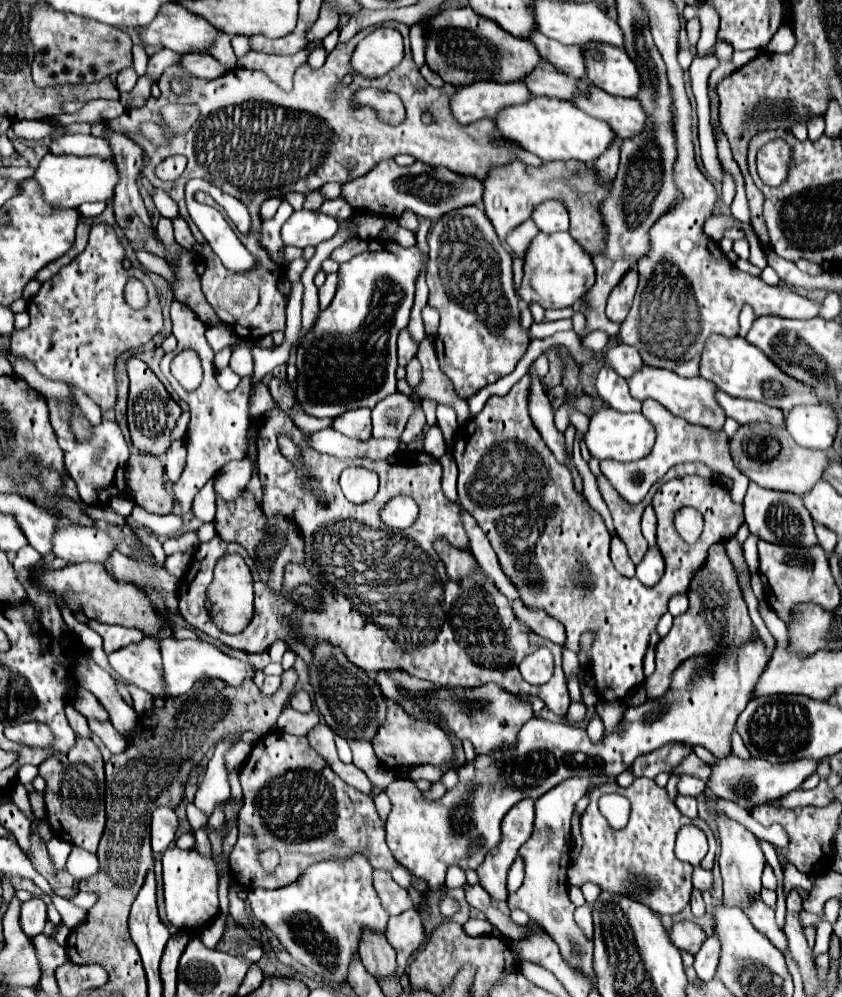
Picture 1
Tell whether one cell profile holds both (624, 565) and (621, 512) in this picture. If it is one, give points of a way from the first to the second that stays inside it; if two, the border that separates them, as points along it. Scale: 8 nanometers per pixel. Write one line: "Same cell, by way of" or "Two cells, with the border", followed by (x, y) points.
Two cells, with the border (617, 535), (626, 545), (628, 554), (635, 565)

